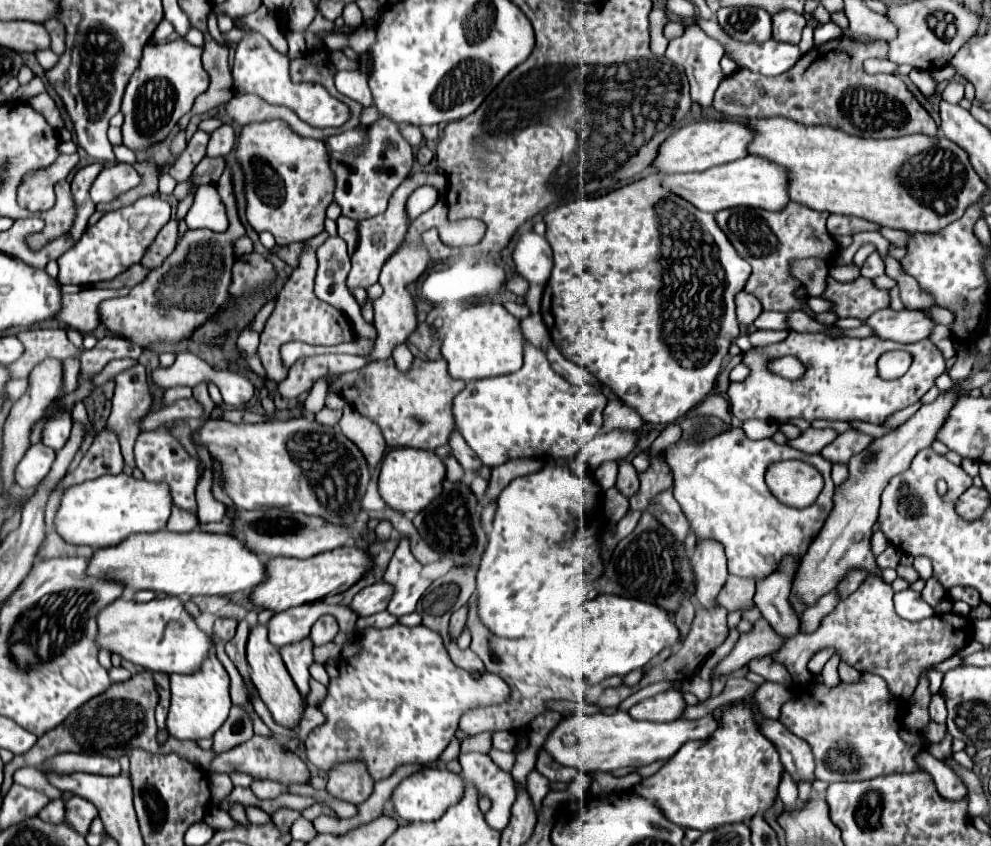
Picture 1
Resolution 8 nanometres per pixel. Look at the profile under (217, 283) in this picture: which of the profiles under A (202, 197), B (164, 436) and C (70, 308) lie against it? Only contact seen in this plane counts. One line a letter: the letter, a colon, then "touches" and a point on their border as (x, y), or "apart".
A: touches (226, 215)
B: apart
C: touches (104, 301)

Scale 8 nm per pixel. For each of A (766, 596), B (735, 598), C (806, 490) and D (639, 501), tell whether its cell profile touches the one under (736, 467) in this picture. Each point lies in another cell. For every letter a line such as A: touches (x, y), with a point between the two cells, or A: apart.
A: touches (779, 567)
B: touches (742, 577)
C: touches (803, 462)
D: touches (670, 468)

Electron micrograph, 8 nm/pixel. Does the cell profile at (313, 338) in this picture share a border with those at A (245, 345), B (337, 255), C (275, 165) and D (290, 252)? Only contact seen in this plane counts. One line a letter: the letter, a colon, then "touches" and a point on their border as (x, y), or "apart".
A: touches (258, 358)
B: touches (321, 298)
C: touches (314, 236)
D: touches (298, 255)

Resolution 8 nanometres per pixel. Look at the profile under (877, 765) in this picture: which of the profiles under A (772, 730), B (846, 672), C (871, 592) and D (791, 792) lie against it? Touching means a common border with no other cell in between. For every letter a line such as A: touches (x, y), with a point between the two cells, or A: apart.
A: touches (805, 742)
B: touches (852, 682)
C: touches (886, 685)
D: apart

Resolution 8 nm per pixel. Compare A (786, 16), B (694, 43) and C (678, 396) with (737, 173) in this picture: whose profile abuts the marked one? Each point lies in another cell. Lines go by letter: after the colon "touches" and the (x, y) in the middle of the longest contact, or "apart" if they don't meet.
A: apart
B: apart
C: touches (683, 198)

